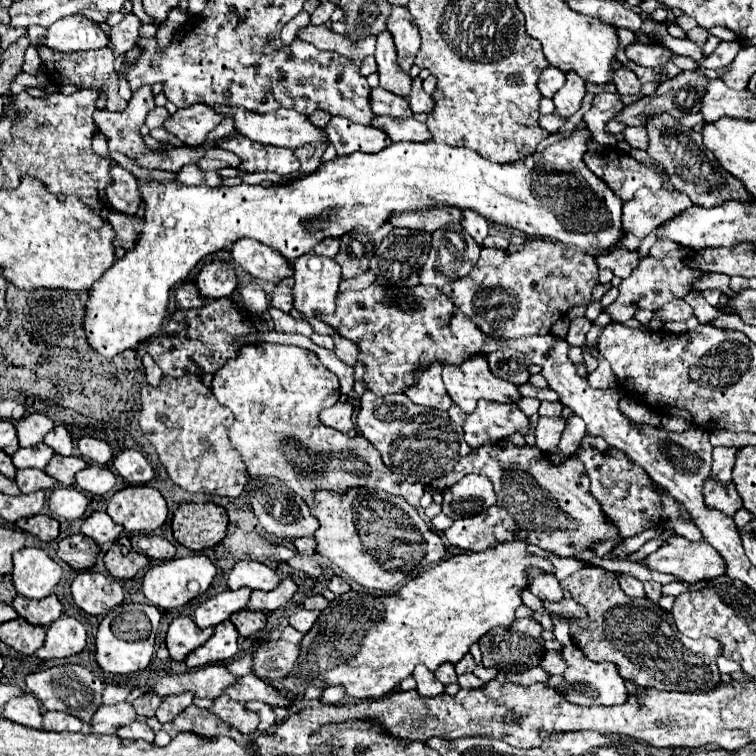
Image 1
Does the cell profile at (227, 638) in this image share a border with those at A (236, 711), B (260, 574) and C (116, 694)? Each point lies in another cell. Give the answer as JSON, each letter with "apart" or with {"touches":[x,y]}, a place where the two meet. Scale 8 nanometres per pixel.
{"A":"apart","B":"apart","C":"apart"}

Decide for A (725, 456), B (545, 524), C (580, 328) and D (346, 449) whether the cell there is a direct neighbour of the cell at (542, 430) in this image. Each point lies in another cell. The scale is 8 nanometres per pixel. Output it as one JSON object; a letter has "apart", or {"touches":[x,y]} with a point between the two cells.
{"A":"apart","B":{"touches":[540,449]},"C":"apart","D":"apart"}

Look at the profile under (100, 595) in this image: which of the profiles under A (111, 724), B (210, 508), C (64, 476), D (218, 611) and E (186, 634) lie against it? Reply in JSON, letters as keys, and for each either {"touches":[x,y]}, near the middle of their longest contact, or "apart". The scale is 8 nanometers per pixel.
{"A":"apart","B":"apart","C":"apart","D":"apart","E":"apart"}

